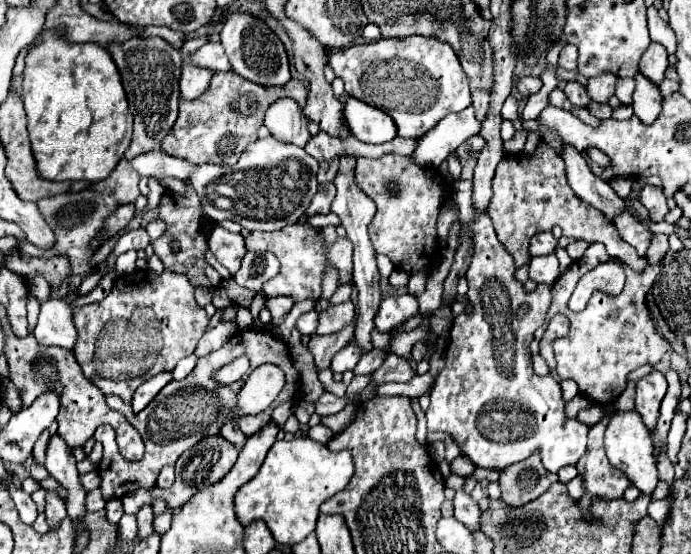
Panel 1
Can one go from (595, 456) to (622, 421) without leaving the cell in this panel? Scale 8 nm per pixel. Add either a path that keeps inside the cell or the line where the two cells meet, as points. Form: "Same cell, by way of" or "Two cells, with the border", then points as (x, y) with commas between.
Two cells, with the border (609, 419), (604, 435), (606, 457), (613, 466), (616, 466), (621, 472), (625, 473), (625, 476), (632, 485)

